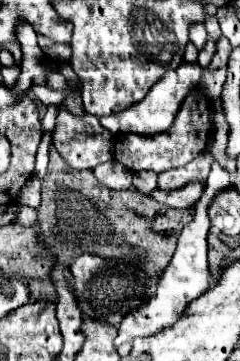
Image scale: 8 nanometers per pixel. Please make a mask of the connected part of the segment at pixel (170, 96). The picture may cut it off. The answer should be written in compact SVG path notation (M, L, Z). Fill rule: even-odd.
M182 63L176 71L168 71L168 75L164 75L164 79L160 79L160 83L156 83L156 87L150 89L150 93L142 99L142 103L128 107L126 111L120 111L116 115L108 115L102 117L100 123L112 131L112 135L120 135L120 133L138 133L138 135L158 135L162 131L168 131L176 113L180 111L182 101L186 99L186 95L198 87L202 79L202 67L198 63L190 65L190 63Z

